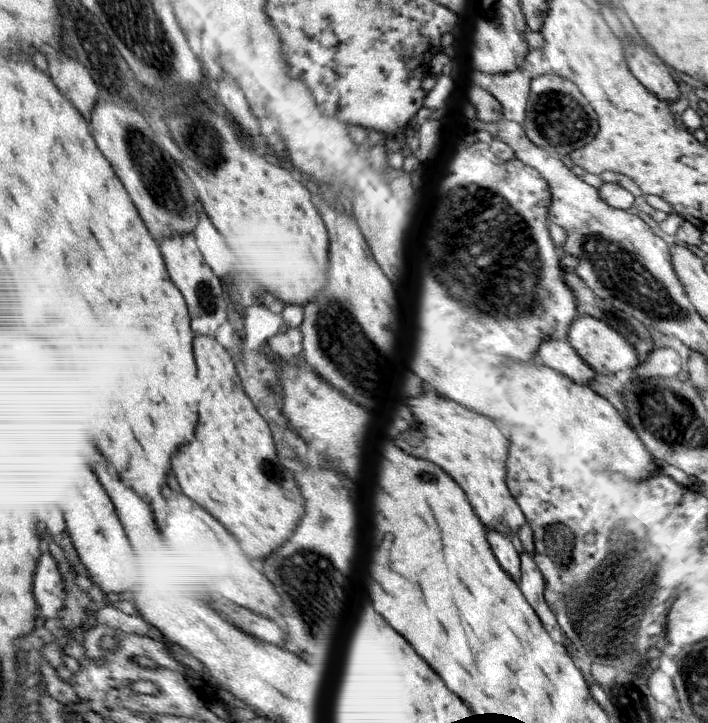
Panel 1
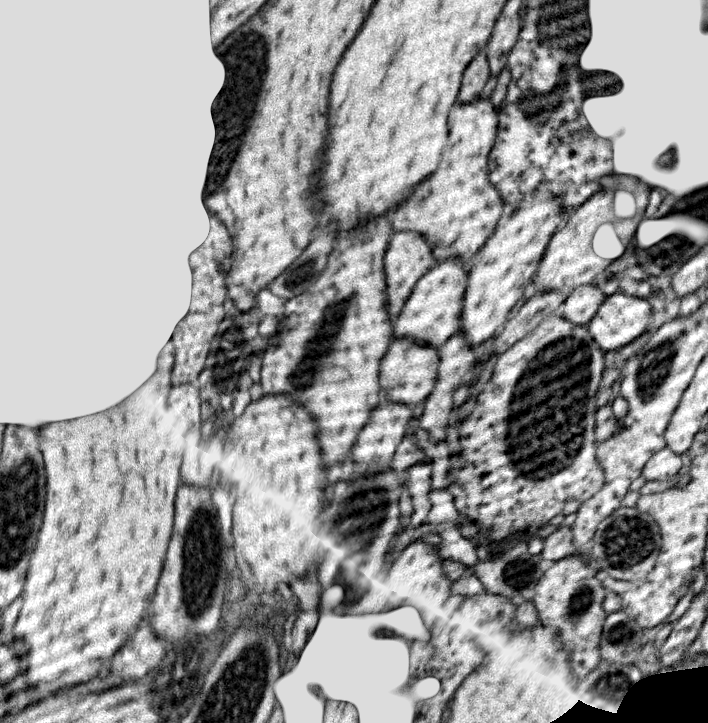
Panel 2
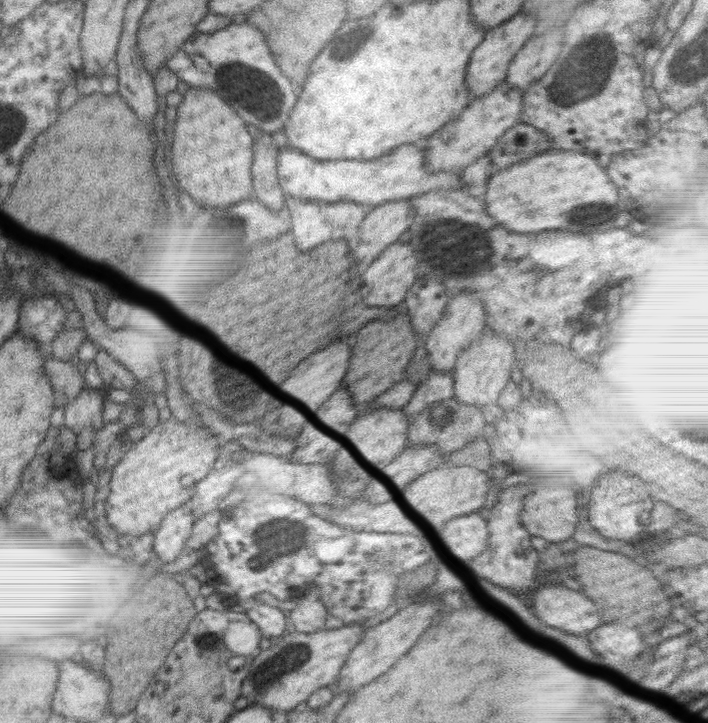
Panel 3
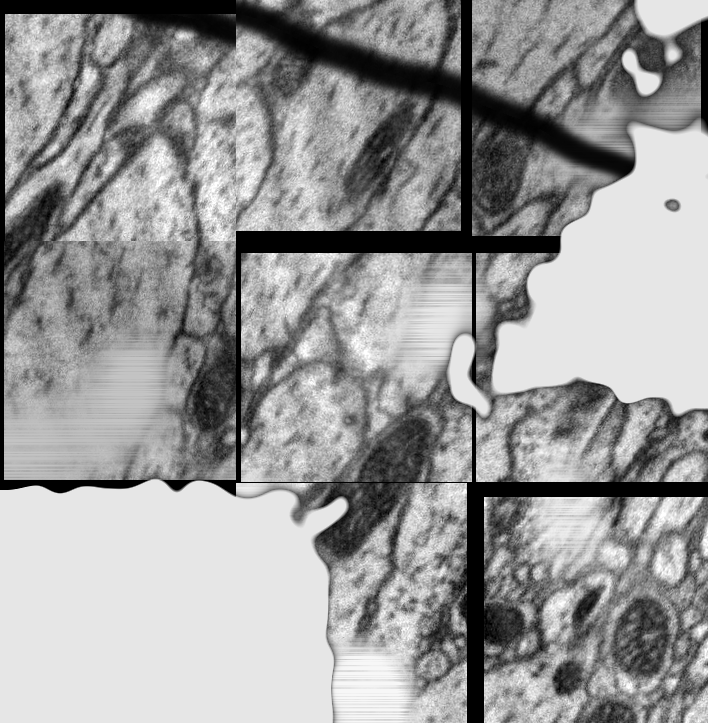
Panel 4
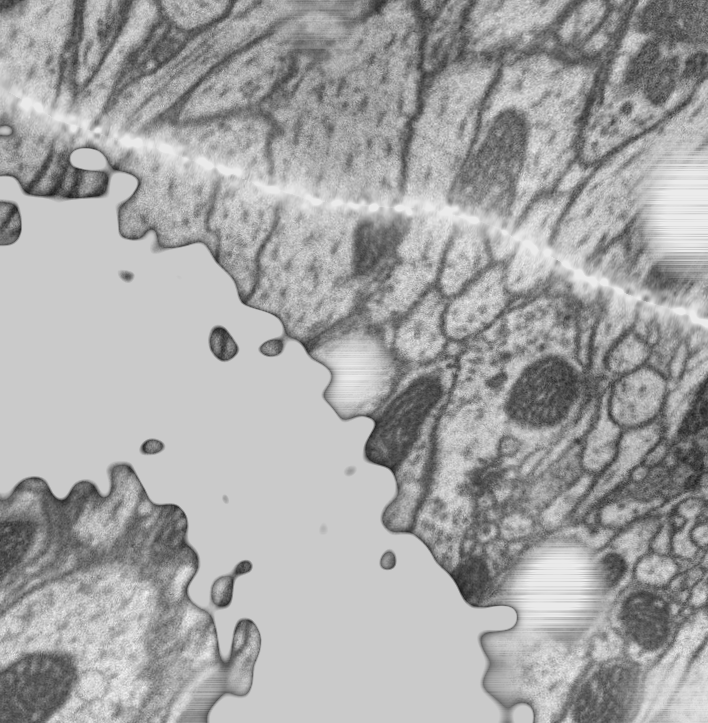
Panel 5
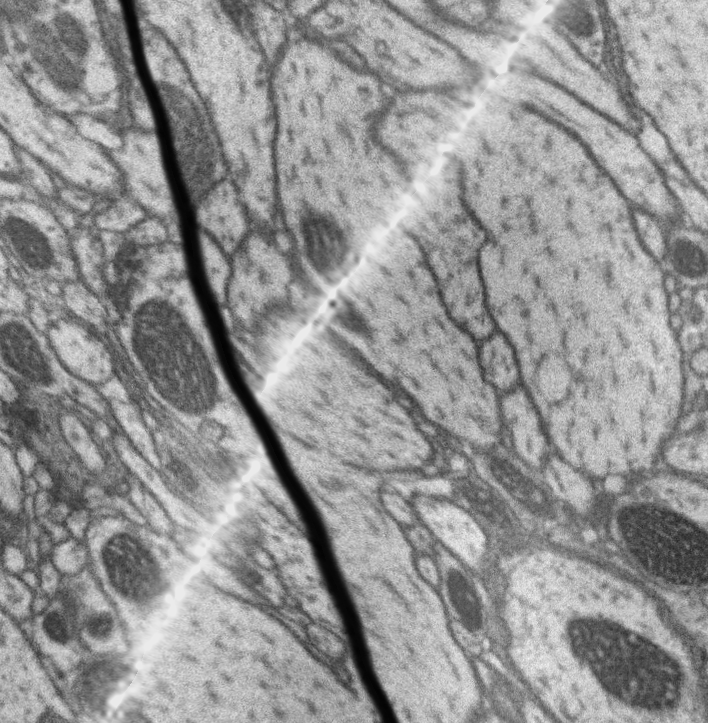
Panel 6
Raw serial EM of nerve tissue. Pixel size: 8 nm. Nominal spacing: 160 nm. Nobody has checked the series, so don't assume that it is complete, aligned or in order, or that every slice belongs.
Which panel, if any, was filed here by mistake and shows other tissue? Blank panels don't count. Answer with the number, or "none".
3

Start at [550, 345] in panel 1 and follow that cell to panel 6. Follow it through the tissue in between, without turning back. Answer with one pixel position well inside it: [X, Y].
[82, 303]

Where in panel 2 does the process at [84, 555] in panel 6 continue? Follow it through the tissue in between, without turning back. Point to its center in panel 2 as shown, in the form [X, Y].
[664, 465]

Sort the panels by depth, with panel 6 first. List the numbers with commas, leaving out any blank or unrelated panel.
6, 5, 4, 2, 1

